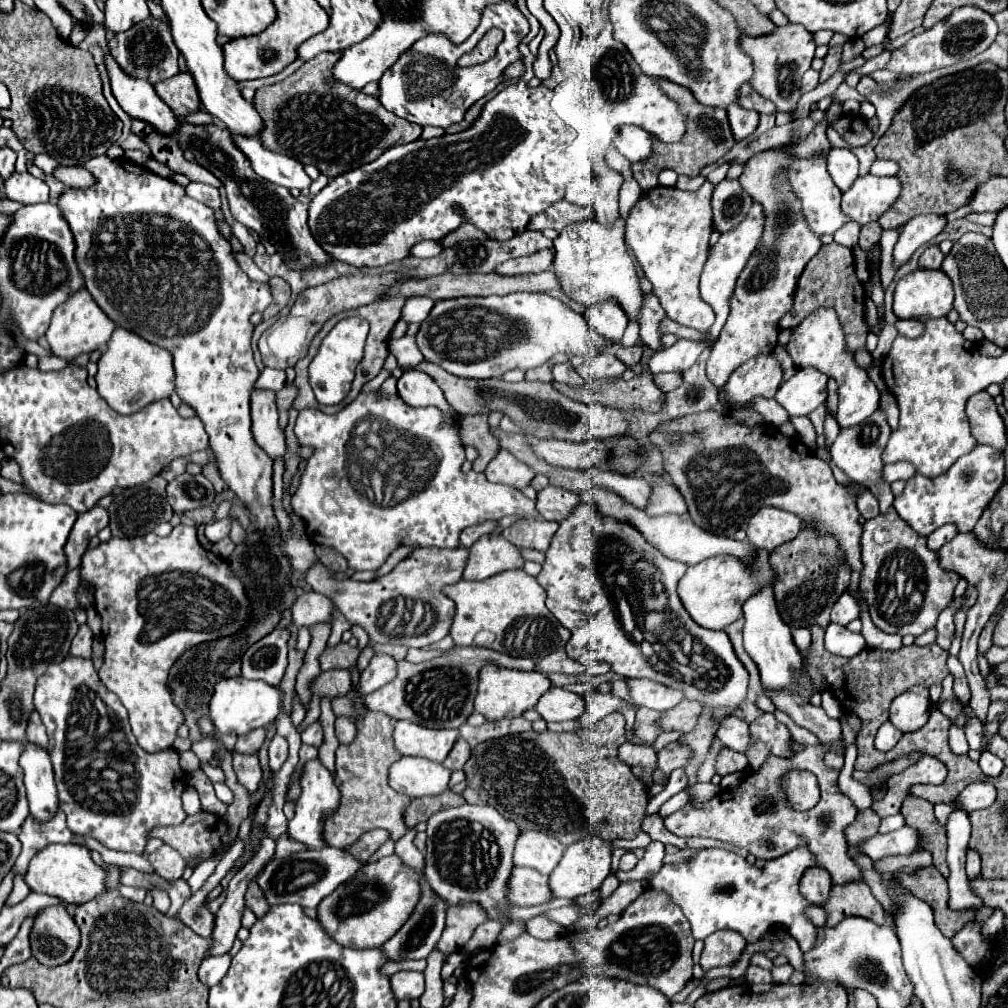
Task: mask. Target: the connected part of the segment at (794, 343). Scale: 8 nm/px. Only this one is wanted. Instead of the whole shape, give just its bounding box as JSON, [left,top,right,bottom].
[786,309,880,427]

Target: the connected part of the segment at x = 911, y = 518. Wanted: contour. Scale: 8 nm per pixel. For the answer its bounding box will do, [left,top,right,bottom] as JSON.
[894,445,1004,537]

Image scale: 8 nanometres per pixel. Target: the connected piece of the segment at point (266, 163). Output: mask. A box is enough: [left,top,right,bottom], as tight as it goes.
[234,135,312,189]

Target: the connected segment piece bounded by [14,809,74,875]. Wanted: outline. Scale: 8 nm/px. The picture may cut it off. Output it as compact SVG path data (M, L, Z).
M62 809L54 813L50 821L36 821L32 815L22 823L18 839L22 843L22 853L14 865L16 873L26 873L30 859L42 851L50 843L70 843L72 841L72 831L66 827L66 815Z

